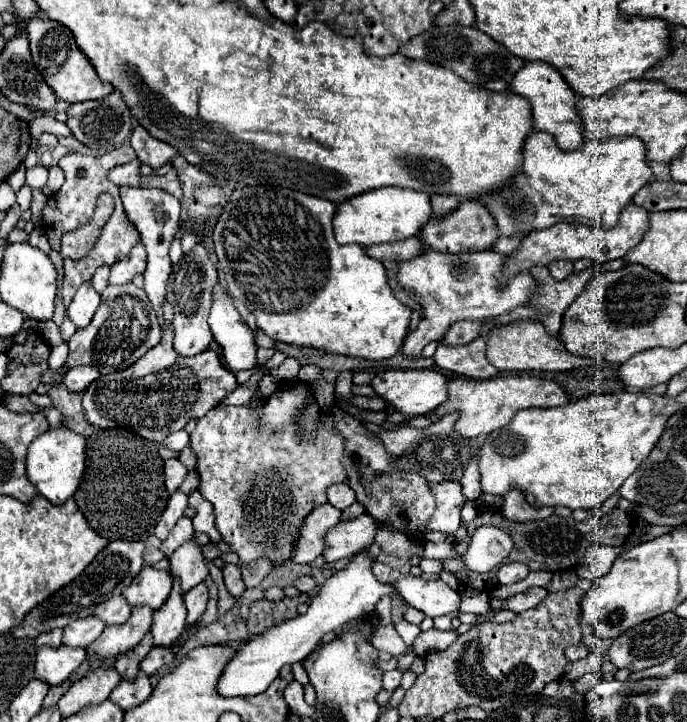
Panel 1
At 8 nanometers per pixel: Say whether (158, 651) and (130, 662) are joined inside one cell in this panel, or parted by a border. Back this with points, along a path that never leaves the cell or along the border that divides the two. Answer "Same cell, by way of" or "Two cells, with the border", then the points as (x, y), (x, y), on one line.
Two cells, with the border (140, 670), (140, 662), (148, 655), (148, 652), (150, 652), (150, 650), (154, 646)

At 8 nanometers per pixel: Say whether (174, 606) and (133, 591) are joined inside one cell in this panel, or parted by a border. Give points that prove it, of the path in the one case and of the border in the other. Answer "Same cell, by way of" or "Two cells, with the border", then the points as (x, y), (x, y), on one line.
Two cells, with the border (155, 610), (160, 608), (160, 606), (168, 599), (169, 593), (172, 591), (173, 579)

